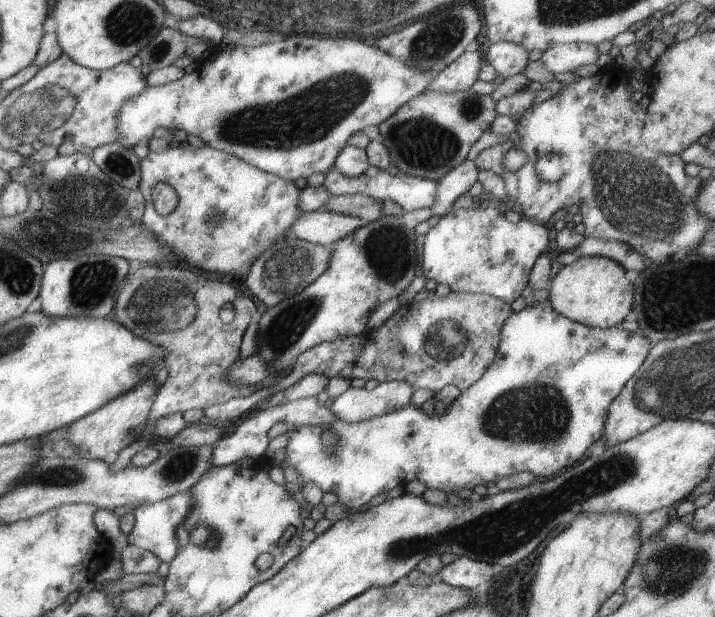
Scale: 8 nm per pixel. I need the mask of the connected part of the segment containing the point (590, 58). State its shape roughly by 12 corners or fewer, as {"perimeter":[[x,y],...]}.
{"perimeter":[[554,45],[541,60],[548,72],[564,74],[596,63],[597,45]]}

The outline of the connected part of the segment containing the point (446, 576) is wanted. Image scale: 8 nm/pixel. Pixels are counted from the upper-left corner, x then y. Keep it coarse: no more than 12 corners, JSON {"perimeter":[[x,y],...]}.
{"perimeter":[[459,557],[437,579],[471,589],[494,576],[492,565]]}

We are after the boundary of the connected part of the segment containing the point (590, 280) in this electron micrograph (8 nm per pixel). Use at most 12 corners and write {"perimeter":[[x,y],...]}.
{"perimeter":[[583,256],[551,280],[556,312],[589,327],[624,321],[634,285],[615,260]]}

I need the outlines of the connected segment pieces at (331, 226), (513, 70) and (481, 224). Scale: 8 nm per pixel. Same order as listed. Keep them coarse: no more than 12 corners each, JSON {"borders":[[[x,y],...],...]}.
{"borders":[[[314,211],[290,226],[289,237],[322,246],[369,220]],[[492,43],[486,62],[506,79],[529,61],[524,46]],[[494,205],[425,235],[423,274],[514,302],[553,241]]]}

